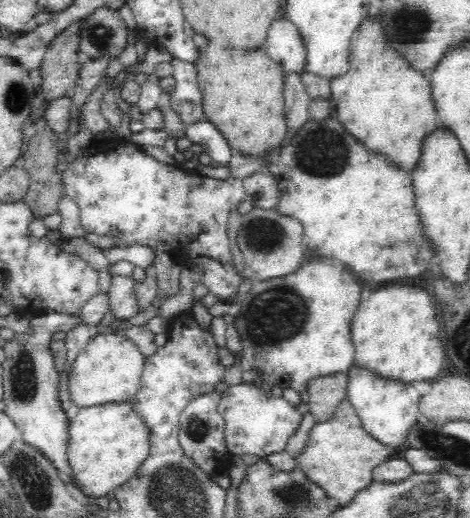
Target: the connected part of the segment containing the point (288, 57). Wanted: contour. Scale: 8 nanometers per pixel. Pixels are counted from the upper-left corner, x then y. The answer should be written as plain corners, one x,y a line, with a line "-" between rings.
278,17
272,21
264,47
270,59
282,69
302,73
304,46
297,27
289,19

